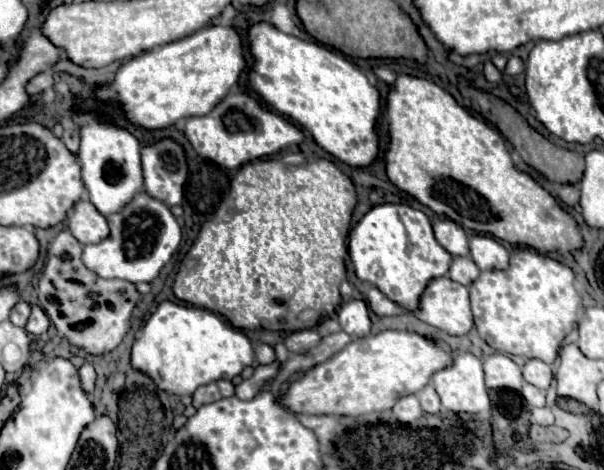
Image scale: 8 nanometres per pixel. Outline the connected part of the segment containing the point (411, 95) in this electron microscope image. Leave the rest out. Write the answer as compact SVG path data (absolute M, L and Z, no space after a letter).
M399 76L387 96L387 124L389 148L385 152L385 164L389 180L435 214L447 216L463 228L489 234L511 244L525 244L545 254L557 252L561 256L569 256L585 246L581 226L575 218L565 212L541 184L515 168L503 136L487 122L461 108L455 98L437 84L423 78Z

